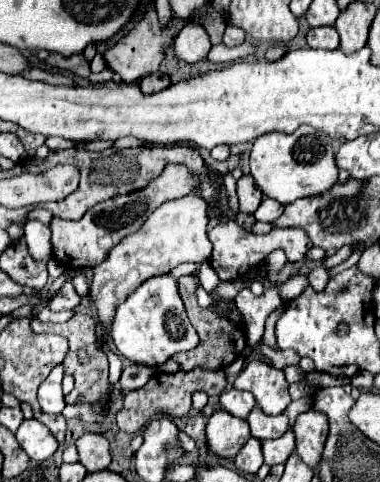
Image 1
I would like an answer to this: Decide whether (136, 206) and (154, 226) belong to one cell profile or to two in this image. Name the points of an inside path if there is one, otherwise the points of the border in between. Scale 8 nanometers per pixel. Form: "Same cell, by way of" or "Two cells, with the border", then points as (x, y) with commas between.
Two cells, with the border (107, 255), (115, 245), (121, 242), (123, 237), (137, 231), (139, 223), (144, 222), (163, 203), (177, 200), (187, 195), (198, 194)

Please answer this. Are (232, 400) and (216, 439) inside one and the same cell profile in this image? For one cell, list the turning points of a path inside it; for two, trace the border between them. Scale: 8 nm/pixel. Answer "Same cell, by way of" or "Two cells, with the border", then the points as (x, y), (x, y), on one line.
Two cells, with the border (222, 409), (225, 410), (227, 413), (234, 415), (235, 417), (246, 419)

